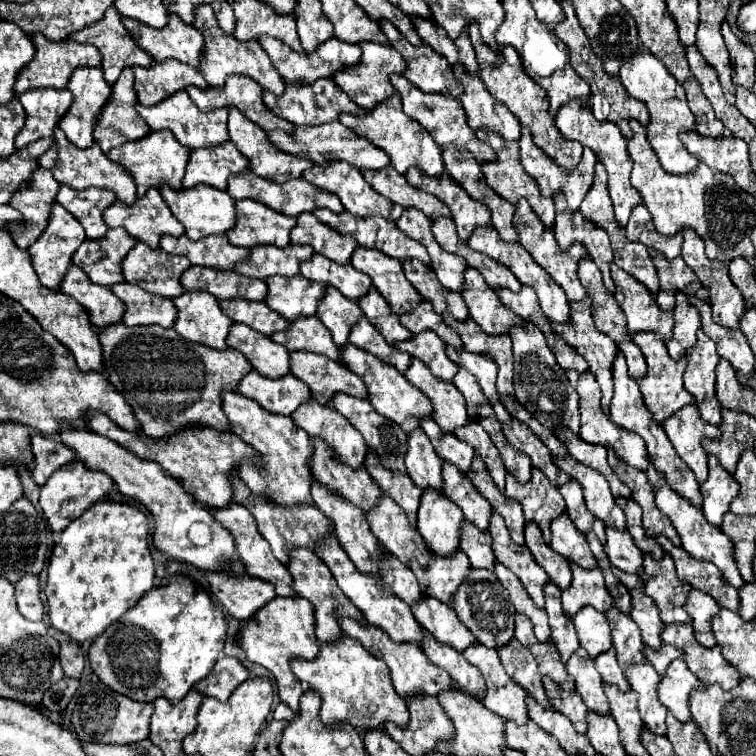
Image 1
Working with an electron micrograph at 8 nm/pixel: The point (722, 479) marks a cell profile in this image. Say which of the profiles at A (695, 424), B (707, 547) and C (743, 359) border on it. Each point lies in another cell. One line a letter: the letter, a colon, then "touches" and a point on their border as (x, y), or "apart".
A: touches (707, 470)
B: touches (707, 520)
C: apart

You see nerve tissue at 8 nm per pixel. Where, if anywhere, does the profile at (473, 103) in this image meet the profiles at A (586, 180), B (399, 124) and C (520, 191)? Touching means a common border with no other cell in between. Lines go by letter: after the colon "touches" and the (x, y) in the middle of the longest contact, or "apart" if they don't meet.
A: touches (520, 133)
B: apart
C: touches (497, 134)

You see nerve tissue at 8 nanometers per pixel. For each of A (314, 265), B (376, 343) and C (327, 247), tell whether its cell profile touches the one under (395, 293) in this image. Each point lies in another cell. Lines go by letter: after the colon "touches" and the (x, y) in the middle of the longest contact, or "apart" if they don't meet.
A: touches (362, 272)
B: apart
C: touches (352, 254)

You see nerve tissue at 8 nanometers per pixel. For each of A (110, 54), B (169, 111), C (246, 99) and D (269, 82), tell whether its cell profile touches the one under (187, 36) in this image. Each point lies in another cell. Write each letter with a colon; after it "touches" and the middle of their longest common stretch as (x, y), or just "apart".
A: touches (135, 40)
B: apart
C: apart
D: touches (203, 42)

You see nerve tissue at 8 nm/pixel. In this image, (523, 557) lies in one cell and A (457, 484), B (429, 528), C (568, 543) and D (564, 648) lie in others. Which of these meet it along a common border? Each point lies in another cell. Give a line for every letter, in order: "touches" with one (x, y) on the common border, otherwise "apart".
A: touches (489, 521)
B: apart
C: apart
D: touches (544, 594)

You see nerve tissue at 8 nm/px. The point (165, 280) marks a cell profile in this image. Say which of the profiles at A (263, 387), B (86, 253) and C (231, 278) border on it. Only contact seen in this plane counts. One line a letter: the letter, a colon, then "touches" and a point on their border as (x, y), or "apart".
A: apart
B: touches (123, 260)
C: touches (180, 276)

